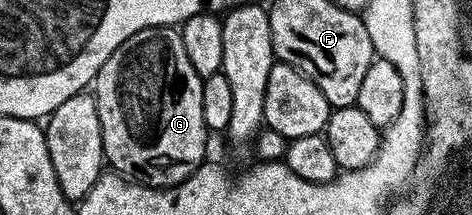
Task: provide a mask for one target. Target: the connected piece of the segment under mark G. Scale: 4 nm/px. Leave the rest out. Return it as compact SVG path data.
M165 26L163 28L138 30L138 34L126 38L126 42L122 42L122 46L118 46L118 50L114 50L114 54L110 54L110 58L106 58L106 62L98 70L94 81L98 122L102 126L104 158L110 165L111 171L125 178L131 178L139 183L146 184L150 188L172 188L175 184L181 184L183 180L193 176L200 169L200 165L205 163L207 156L204 155L208 152L208 139L210 139L208 127L202 118L203 85L203 79L194 70L194 66L190 66L190 58L186 58L186 46L182 46L182 38L175 27Z

